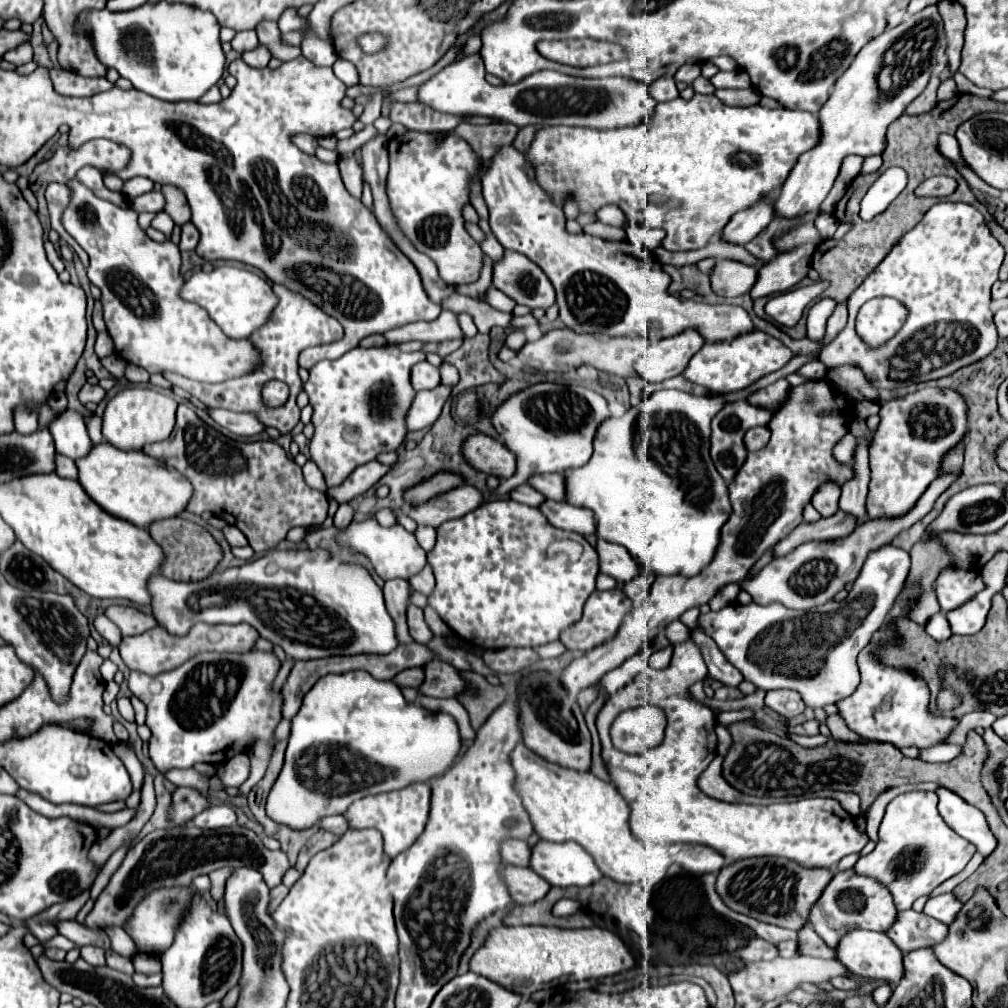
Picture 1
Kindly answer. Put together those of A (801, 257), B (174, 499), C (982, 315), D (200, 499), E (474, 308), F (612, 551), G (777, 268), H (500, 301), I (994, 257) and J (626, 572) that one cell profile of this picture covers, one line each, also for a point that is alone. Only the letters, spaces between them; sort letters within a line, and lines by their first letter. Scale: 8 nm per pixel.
A G
B
C I
D
E
F J
H

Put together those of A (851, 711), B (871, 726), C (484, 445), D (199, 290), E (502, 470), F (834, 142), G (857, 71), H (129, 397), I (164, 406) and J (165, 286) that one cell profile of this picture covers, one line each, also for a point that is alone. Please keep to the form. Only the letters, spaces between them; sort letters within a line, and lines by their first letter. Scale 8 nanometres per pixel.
A B
C E
D
F G
H I
J

